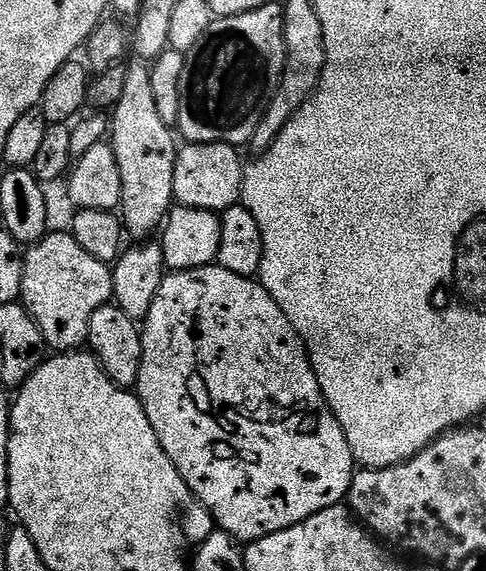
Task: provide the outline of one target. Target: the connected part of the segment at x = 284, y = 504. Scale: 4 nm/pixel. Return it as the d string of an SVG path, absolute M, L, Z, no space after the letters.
M219 265L166 274L159 285L159 293L155 293L149 316L143 321L141 344L143 353L135 394L147 413L147 421L151 421L151 429L155 429L159 445L163 445L167 457L171 457L175 469L179 469L183 481L187 481L194 497L213 514L214 524L230 538L236 541L252 541L274 535L303 522L304 519L318 515L320 511L338 506L348 496L355 474L351 445L347 445L347 437L319 389L319 381L315 377L309 354L306 353L301 338L295 333L291 321L287 321L283 309L279 309L279 305L256 278L236 275Z

